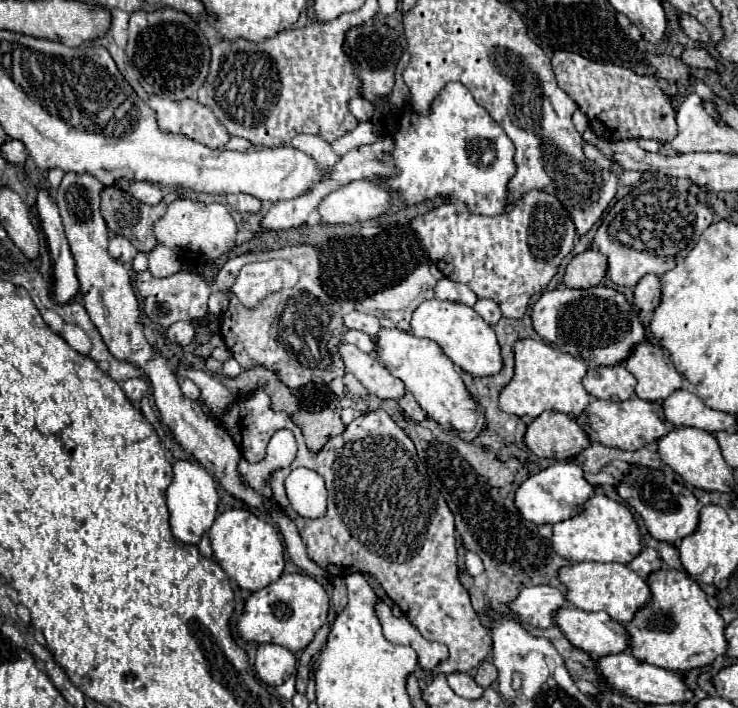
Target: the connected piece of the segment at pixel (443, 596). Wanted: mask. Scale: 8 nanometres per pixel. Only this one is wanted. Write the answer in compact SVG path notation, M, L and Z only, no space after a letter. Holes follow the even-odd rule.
M263 388L231 404L221 418L221 426L233 436L249 462L259 462L265 456L269 438L277 430L291 430L297 440L297 458L289 468L273 472L269 484L277 504L299 526L309 558L331 576L335 576L335 570L343 576L351 572L371 574L427 640L443 642L449 648L447 662L437 666L439 672L469 672L485 660L491 650L491 636L481 626L457 576L453 512L441 492L431 490L411 438L385 410L361 414L317 454L307 450L299 426L285 412L271 410L271 400ZM299 466L311 468L325 478L327 512L323 518L299 516L285 496L283 482Z

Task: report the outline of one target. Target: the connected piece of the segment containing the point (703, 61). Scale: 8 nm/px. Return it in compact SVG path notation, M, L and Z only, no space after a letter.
M687 48L683 52L681 60L687 66L695 66L695 68L711 68L711 70L717 70L717 66L719 66L719 62L705 48Z

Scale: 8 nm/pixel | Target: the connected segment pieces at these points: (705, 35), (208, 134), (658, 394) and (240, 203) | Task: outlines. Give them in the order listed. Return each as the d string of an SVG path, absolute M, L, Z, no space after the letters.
M681 14L681 24L683 24L683 30L685 30L685 34L687 34L689 38L699 40L699 42L711 42L711 40L709 40L709 32L707 32L695 18Z
M151 96L149 106L157 112L159 128L165 132L179 132L207 144L211 148L221 148L229 142L231 134L217 120L213 110L207 104L197 100L167 100L161 96Z
M639 342L625 358L625 368L637 378L635 394L643 400L665 400L683 384L669 354L653 342Z
M229 194L227 202L229 202L229 206L233 210L237 210L241 214L247 214L247 212L257 214L263 208L263 202L259 198L255 198L255 196L249 196L249 194Z

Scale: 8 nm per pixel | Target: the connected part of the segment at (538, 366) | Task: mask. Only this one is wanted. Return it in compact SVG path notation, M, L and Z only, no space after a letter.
M531 338L517 340L513 344L513 354L515 354L513 378L499 392L499 406L503 412L535 418L545 410L577 416L587 408L591 398L581 384L587 372L587 364L583 360L577 360L571 354L553 348L551 344L537 342Z

